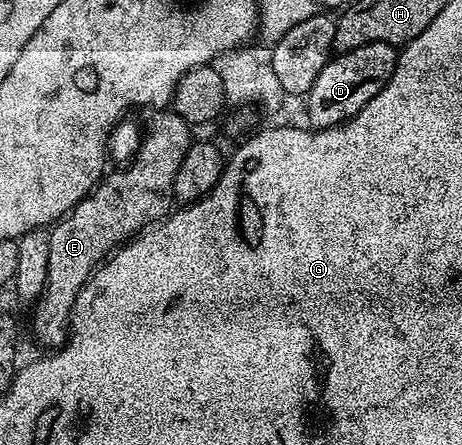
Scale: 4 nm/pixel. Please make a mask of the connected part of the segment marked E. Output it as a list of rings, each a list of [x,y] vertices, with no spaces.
[[[156,110],[151,114],[153,116],[144,124],[144,141],[141,142],[132,165],[122,169],[121,172],[109,171],[86,198],[82,198],[74,205],[67,216],[61,216],[51,225],[48,232],[50,266],[46,270],[46,286],[44,294],[35,300],[33,308],[36,309],[32,312],[32,336],[44,347],[44,350],[61,348],[68,339],[70,317],[76,295],[83,290],[84,283],[92,277],[98,265],[107,260],[120,245],[128,243],[133,236],[143,233],[153,222],[163,220],[173,207],[174,174],[178,174],[178,166],[189,144],[193,143],[194,136],[188,133],[191,132],[190,126],[177,112]]]

